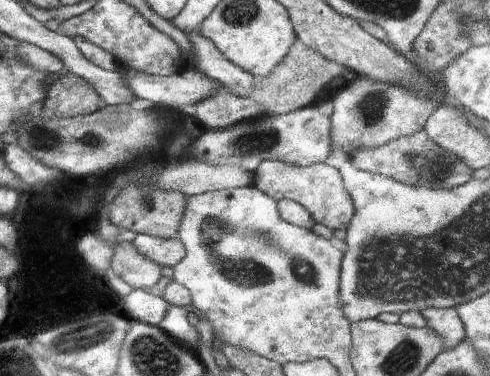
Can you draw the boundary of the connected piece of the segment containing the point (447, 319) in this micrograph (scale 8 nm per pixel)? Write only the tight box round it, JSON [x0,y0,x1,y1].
[419,307,466,349]

